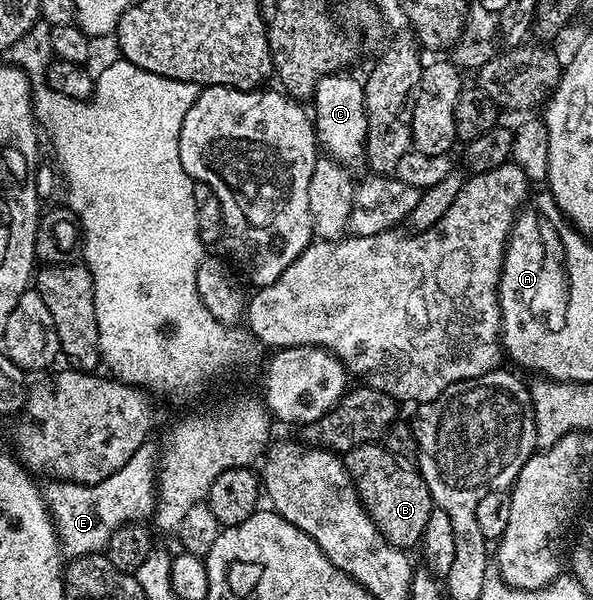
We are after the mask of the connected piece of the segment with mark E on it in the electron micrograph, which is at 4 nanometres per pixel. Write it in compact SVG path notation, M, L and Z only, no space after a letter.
M144 445L117 469L105 481L100 483L64 483L55 481L50 484L51 488L45 491L45 506L51 518L61 551L64 556L74 557L77 555L94 555L106 548L109 537L117 528L124 525L134 524L139 521L143 514L150 512L153 507L153 476L157 471L157 455L150 451L150 446Z

